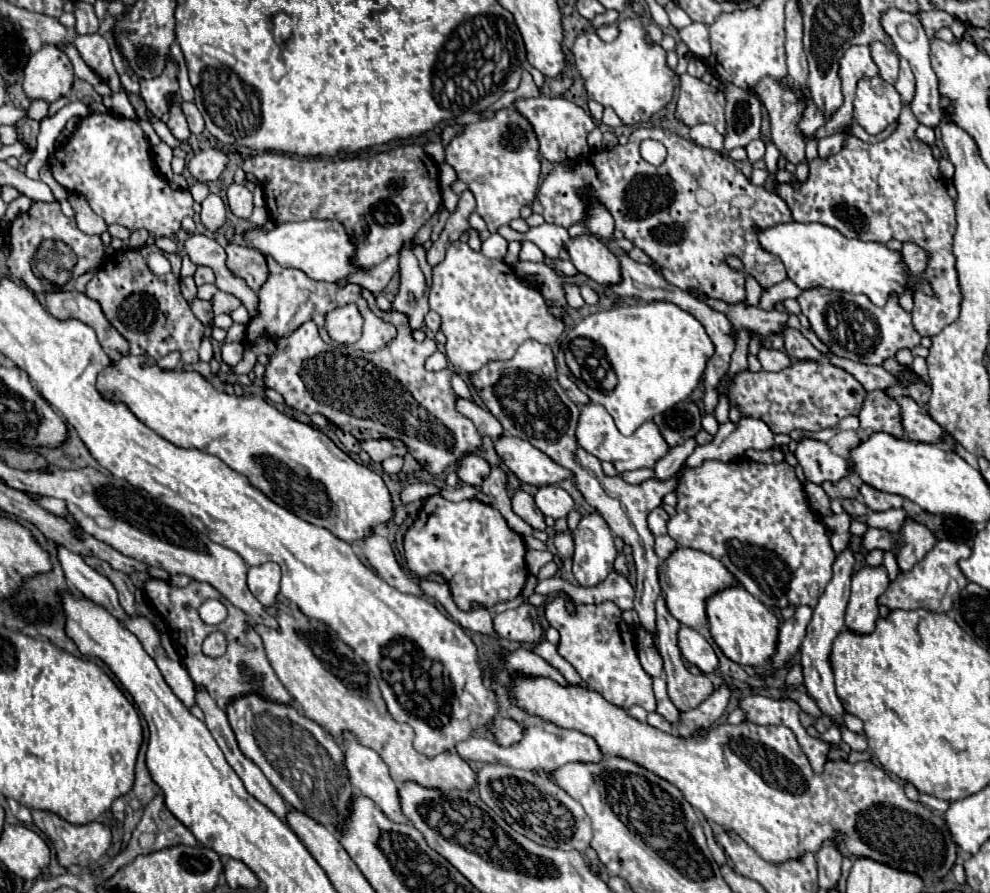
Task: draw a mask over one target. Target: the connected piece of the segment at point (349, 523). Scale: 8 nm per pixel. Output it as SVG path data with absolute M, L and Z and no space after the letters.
M133 354L123 356L119 362L113 362L113 368L109 368L109 372L101 376L101 380L97 380L97 386L101 388L103 396L117 396L117 400L125 400L125 404L129 404L129 410L143 424L153 428L161 438L177 446L197 448L201 452L219 456L231 470L247 476L249 482L265 492L273 502L281 504L305 522L327 528L337 538L349 544L367 538L375 526L385 524L393 518L391 494L381 476L371 472L363 464L357 464L349 454L339 450L333 440L327 438L321 430L281 414L275 406L267 404L259 396L229 396L225 392L217 392L197 372L163 372L157 364L141 368L141 360L145 358Z

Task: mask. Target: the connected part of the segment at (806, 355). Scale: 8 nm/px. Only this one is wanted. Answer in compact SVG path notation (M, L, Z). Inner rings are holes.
M795 328L785 330L785 350L795 360L819 360L821 352Z

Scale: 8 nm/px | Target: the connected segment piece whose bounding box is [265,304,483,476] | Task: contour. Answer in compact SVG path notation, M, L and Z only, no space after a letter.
M375 304L371 310L397 328L397 338L383 350L353 352L337 348L331 352L319 338L317 326L305 322L293 336L275 340L277 350L265 366L265 386L277 390L287 406L305 414L319 412L359 442L381 438L401 440L407 452L425 464L429 474L437 476L465 454L477 452L483 446L481 434L455 408L457 394L451 388L453 372L449 368L439 372L425 368L425 360L437 350L435 340L425 340L425 344L415 342L405 314L393 310L381 312Z

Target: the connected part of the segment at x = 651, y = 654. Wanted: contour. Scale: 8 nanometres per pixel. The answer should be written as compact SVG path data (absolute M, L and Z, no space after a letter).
M641 626L635 628L633 636L635 636L637 656L639 656L639 662L641 662L643 670L645 670L651 678L661 676L663 664L661 664L659 652L657 652L657 646L655 646L655 636L649 636L649 632L645 632Z

